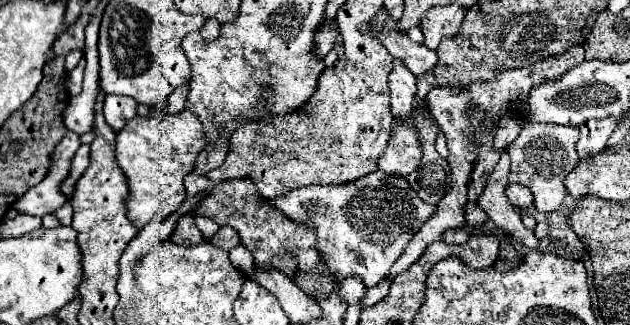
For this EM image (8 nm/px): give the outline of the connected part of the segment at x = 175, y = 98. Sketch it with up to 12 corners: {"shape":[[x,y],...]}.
{"shape":[[188,84],[178,86],[170,96],[168,114],[178,114],[186,108]]}

